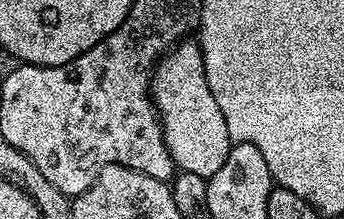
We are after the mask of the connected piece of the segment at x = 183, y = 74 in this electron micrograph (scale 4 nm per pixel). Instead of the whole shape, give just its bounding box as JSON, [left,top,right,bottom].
[151,40,231,180]

